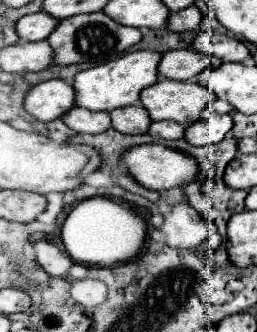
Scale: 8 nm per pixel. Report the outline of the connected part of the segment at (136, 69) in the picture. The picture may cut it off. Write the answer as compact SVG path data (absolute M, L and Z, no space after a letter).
M137 50L129 52L117 60L93 66L89 70L83 70L75 76L75 104L83 106L87 110L115 110L115 108L125 108L139 100L139 94L143 88L155 84L159 80L159 60L161 54L153 50Z

